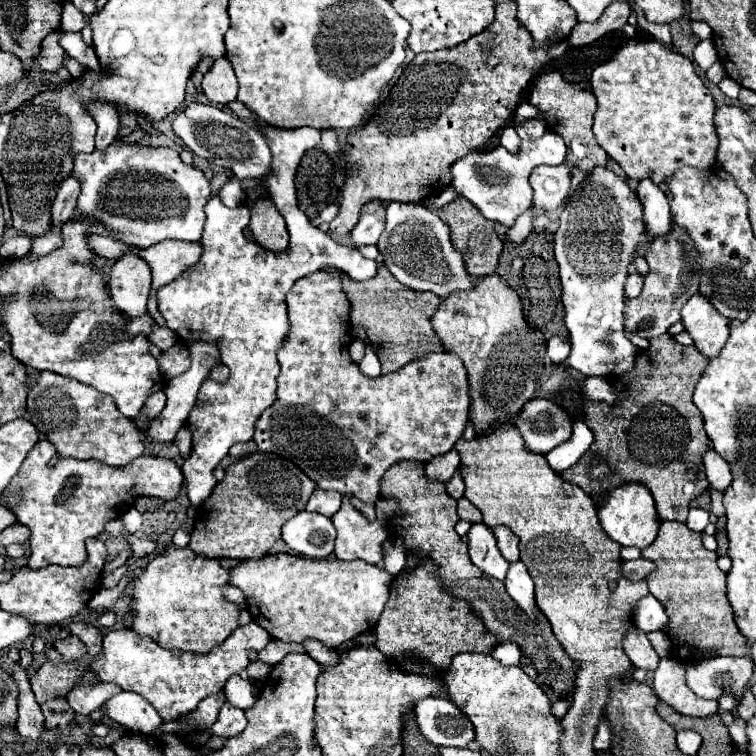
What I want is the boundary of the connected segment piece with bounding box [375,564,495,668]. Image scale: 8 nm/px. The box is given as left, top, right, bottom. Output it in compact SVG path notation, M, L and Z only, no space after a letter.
M421 564L393 578L389 600L375 626L375 648L391 658L403 658L405 654L419 656L429 660L435 668L447 668L451 656L461 652L489 654L495 646L491 634L465 600L455 600L443 592L435 576L435 566Z

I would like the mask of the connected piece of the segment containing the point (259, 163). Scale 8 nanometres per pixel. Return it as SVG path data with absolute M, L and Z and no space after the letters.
M199 102L187 104L175 116L173 130L195 156L201 156L221 168L231 170L239 180L261 178L269 170L271 150L269 150L265 138L251 124L245 124L235 114L227 114L225 110L221 110L213 104L199 104Z

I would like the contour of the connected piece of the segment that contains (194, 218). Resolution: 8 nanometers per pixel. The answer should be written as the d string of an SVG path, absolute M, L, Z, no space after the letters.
M119 138L105 150L93 150L91 154L79 152L79 156L75 156L73 160L71 176L75 176L81 182L81 194L77 198L75 216L95 220L101 228L109 232L109 236L115 236L115 240L123 240L125 244L131 244L139 250L149 248L167 238L185 242L201 240L205 226L203 206L211 198L211 186L205 174L193 164L185 164L179 158L179 152L173 148L143 146Z

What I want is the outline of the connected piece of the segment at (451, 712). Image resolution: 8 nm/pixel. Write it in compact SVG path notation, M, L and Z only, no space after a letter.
M429 696L419 700L415 706L415 720L421 734L437 746L465 748L475 736L473 724L447 698Z

